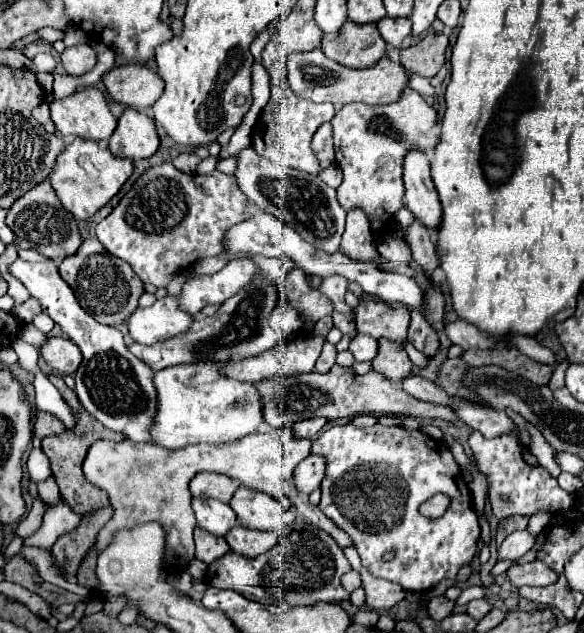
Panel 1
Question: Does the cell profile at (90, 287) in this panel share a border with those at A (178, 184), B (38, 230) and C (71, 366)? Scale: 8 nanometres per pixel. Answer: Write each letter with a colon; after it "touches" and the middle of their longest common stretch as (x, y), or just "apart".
A: touches (120, 258)
B: touches (71, 254)
C: apart

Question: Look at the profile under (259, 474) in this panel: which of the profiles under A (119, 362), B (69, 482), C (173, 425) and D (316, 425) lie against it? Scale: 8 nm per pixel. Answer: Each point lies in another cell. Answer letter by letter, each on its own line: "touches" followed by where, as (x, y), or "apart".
A: touches (137, 441)
B: touches (99, 440)
C: touches (200, 443)
D: touches (297, 436)

